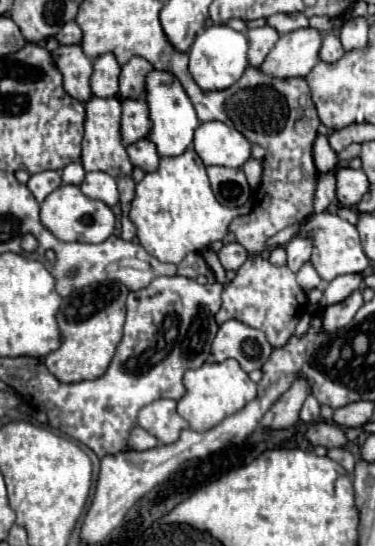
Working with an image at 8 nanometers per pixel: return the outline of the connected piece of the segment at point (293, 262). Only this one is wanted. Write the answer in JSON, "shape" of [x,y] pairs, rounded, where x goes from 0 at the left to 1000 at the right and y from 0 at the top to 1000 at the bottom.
{"shape":[[[789,430],[789,434],[768,445],[763,463],[768,463],[768,489],[773,489],[779,496],[795,496],[800,485],[827,474],[832,438],[816,438],[816,434],[805,434],[805,430]]]}

